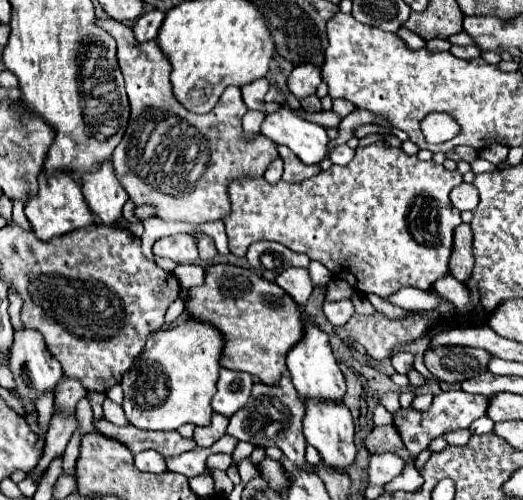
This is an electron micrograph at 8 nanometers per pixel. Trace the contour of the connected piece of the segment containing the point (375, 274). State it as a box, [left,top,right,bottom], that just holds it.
[223,142,463,298]

